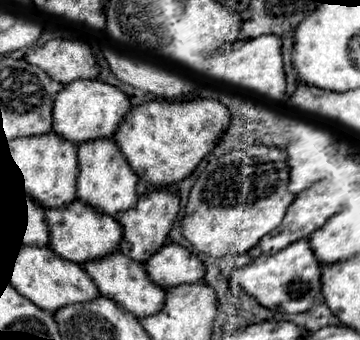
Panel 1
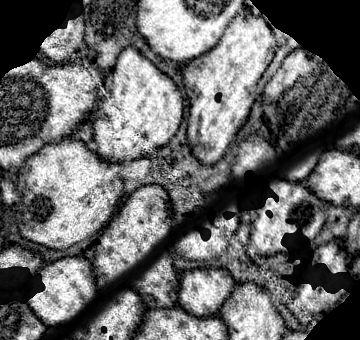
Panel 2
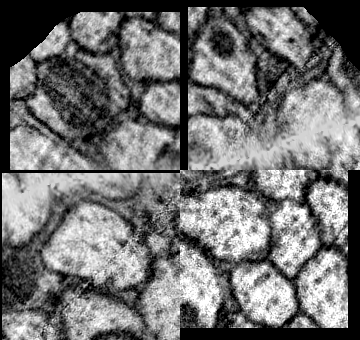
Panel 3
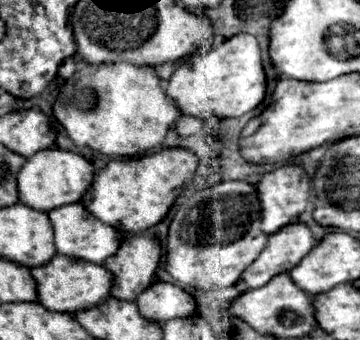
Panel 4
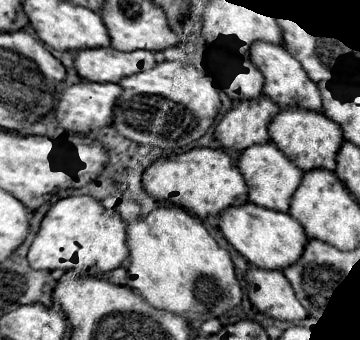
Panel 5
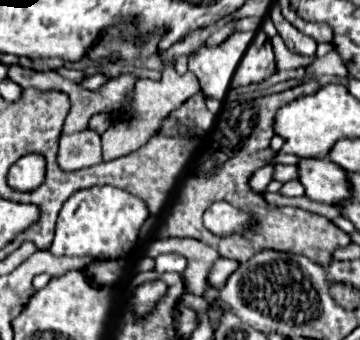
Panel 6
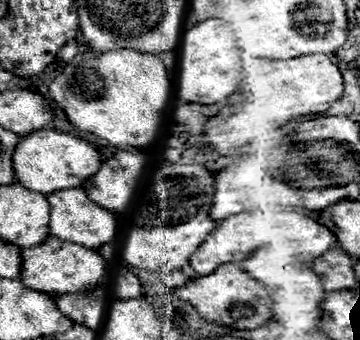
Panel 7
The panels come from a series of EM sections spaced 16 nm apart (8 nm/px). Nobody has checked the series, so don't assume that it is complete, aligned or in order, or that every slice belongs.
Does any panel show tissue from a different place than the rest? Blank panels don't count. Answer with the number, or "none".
6

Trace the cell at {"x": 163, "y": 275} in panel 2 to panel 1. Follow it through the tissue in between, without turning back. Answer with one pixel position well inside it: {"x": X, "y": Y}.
{"x": 146, "y": 229}

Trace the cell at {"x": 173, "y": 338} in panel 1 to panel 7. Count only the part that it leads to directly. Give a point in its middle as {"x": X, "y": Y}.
{"x": 133, "y": 332}

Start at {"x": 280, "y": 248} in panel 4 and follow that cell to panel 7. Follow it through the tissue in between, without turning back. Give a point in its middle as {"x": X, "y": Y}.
{"x": 239, "y": 236}

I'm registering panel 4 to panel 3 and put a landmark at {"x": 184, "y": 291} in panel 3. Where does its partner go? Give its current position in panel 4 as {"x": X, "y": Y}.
{"x": 105, "y": 114}

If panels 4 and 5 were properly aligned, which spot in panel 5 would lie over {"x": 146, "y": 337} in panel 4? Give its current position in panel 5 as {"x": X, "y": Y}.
{"x": 269, "y": 57}

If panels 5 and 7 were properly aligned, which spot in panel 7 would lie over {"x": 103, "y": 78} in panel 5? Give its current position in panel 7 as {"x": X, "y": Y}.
{"x": 230, "y": 220}

